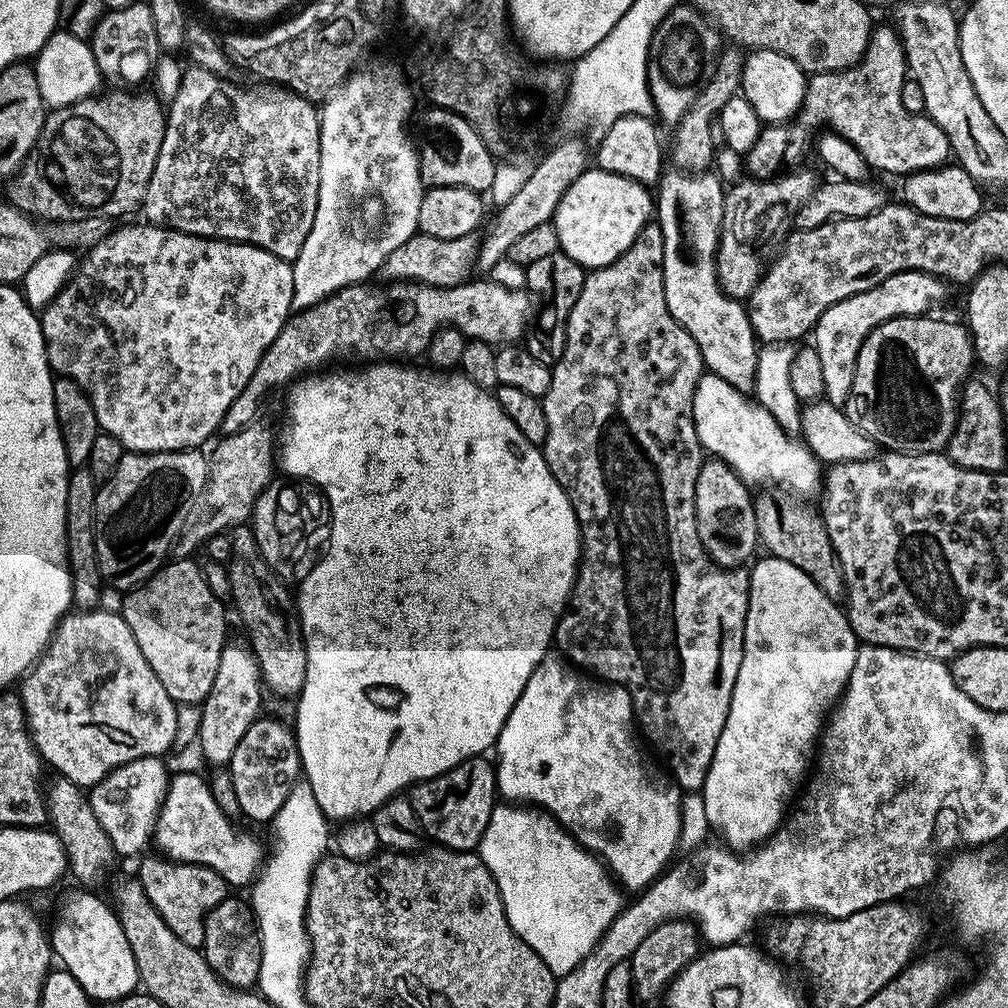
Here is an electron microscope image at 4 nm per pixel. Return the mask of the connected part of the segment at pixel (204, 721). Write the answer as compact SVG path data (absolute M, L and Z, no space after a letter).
M225 643L220 661L218 674L214 678L214 686L210 686L210 694L205 698L200 713L200 735L198 745L200 752L209 760L212 766L227 766L230 758L234 758L234 749L246 730L261 715L260 690L262 692L262 677L260 664L256 660L251 647L247 643Z

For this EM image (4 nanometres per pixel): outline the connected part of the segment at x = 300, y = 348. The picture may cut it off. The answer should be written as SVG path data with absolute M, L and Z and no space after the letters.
M361 282L359 284L351 285L347 288L340 289L334 298L329 298L322 301L321 304L315 304L313 308L305 308L297 311L295 315L289 319L288 323L284 325L284 329L280 331L280 337L268 348L264 356L260 360L260 365L256 367L256 373L250 378L250 382L238 394L238 398L230 406L230 410L224 416L224 423L222 425L225 433L231 434L240 431L248 424L253 423L257 419L256 416L260 412L260 403L271 394L276 388L276 383L283 378L284 372L288 372L291 368L308 368L312 364L312 355L315 354L316 348L336 348L332 352L332 356L336 360L364 360L360 362L396 362L401 358L408 358L404 356L421 356L427 353L428 347L432 344L432 339L435 338L437 332L441 331L442 325L440 324L440 316L444 316L444 312L448 312L448 308L444 308L444 296L440 296L440 288L436 288L433 284L422 284L419 282L392 282L387 286L389 288L367 288L367 283Z

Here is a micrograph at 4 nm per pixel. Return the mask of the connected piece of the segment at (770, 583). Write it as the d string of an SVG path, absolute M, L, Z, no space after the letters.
M765 555L763 559L757 559L750 568L742 666L738 666L738 678L734 682L732 691L730 714L726 718L726 726L722 726L722 734L718 738L718 746L714 750L714 762L710 762L710 770L706 774L706 782L702 789L709 829L715 834L717 832L721 836L719 839L733 850L751 850L763 844L784 823L786 813L790 808L790 801L797 795L798 789L805 783L806 777L809 775L810 765L813 763L814 753L817 751L818 741L824 731L825 723L840 697L844 695L844 687L848 684L850 674L854 670L858 651L858 641L854 630L837 601L831 600L806 573L798 570L798 566L785 560L779 560L777 556Z

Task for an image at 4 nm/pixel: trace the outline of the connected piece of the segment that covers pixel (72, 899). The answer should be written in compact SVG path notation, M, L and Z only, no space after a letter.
M76 888L64 901L58 912L50 939L55 957L82 986L89 999L99 1002L121 1001L139 987L137 963L133 950L122 930L115 909L86 888Z

